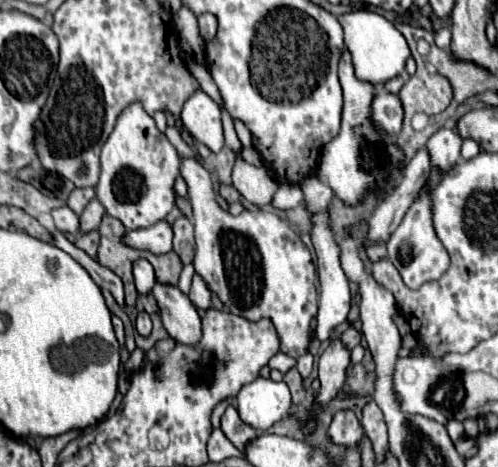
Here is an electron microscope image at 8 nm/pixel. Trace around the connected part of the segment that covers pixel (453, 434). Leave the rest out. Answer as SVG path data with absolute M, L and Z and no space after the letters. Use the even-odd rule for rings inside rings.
M450 418L450 420L446 422L446 430L448 430L448 434L450 434L450 438L452 438L452 440L460 440L460 438L464 438L462 422L460 422L460 420L456 420L456 418Z

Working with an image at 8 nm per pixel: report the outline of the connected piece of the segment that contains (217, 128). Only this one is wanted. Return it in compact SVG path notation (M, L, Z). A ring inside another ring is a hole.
M202 90L188 98L182 110L182 122L196 142L206 144L214 154L224 146L222 120L218 104Z

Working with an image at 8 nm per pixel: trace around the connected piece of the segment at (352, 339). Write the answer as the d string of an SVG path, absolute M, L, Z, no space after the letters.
M348 328L344 334L342 334L342 338L340 338L340 342L344 344L344 348L348 348L348 350L352 350L354 346L358 346L360 344L360 332L358 330L354 330L354 328Z

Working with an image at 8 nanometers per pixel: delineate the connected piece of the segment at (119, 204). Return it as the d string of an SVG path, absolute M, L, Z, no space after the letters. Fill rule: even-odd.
M132 104L130 108L122 112L122 116L116 122L114 132L110 134L108 142L102 146L100 162L102 162L102 172L100 172L100 180L96 186L96 198L106 208L106 214L110 214L112 218L118 218L126 230L150 228L156 222L166 218L166 214L174 206L172 184L180 170L180 158L176 150L172 148L172 144L166 140L166 136L158 132L158 128L154 126L154 120L144 112L140 104Z

